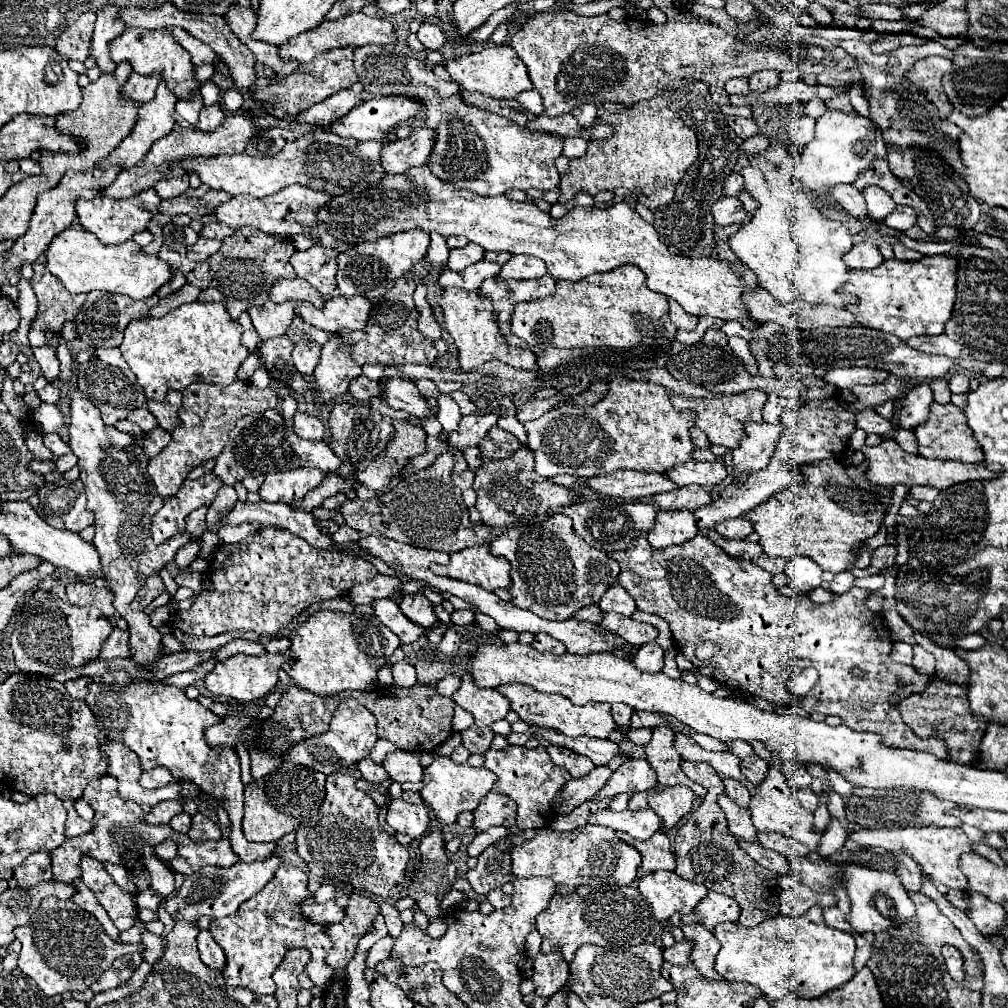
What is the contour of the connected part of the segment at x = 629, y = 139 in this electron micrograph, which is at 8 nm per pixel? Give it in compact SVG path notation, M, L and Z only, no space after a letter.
M654 96L650 100L634 104L626 112L608 112L608 110L598 110L598 116L604 120L610 120L614 124L614 136L610 140L592 140L588 142L588 150L582 158L570 160L570 170L562 176L560 180L560 198L558 202L568 202L572 200L578 192L588 192L590 196L598 194L600 190L616 190L618 186L630 190L640 204L644 204L648 210L656 212L658 208L664 208L672 198L678 182L686 174L686 170L698 160L698 140L696 134L680 120L676 112L672 112L662 100L662 96Z

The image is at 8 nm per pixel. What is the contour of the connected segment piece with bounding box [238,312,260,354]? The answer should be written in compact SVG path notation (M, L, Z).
M244 312L240 318L238 318L238 322L242 324L242 328L244 328L244 334L242 334L242 344L252 352L252 354L260 354L258 352L258 342L260 342L260 338L258 338L258 334L256 334L256 330L254 330L254 326L252 326L252 322L250 322L250 316Z

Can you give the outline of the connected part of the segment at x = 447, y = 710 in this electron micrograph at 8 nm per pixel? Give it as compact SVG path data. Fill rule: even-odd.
M416 684L414 688L380 686L374 692L348 692L348 696L360 698L362 704L378 718L378 736L394 742L400 750L408 752L432 752L452 732L454 700L436 692L436 684Z

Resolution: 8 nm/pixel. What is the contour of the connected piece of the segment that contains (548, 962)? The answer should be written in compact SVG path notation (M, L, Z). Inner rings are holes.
M538 954L534 958L534 974L532 974L532 982L536 986L534 994L550 998L554 992L558 992L558 988L562 988L562 984L566 984L568 978L570 970L568 964L562 960L562 956Z

